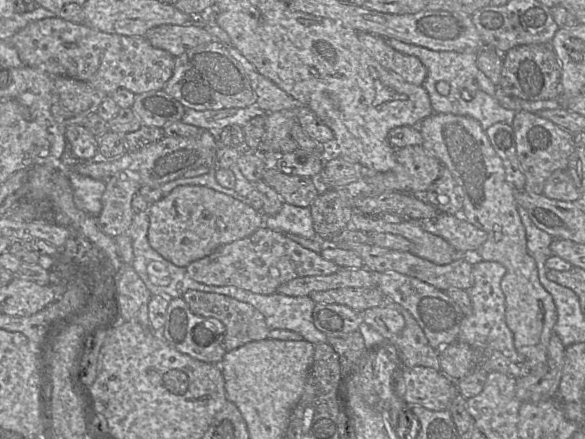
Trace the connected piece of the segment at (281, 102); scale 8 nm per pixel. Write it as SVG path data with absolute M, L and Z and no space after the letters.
M232 45L225 47L231 57L243 67L256 94L257 105L261 109L272 113L303 106L271 80L258 73L255 67Z

